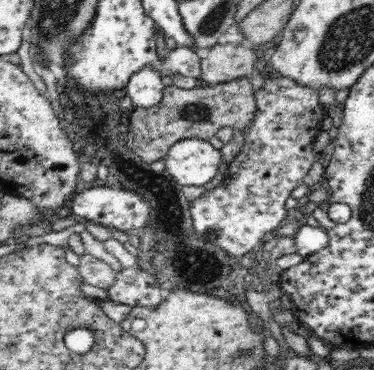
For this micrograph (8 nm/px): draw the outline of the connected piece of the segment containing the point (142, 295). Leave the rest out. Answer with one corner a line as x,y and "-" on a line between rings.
121,268
117,272
115,283
111,284
111,287
108,287
106,291
109,299
115,303
123,303
123,305
131,307
142,305
148,309
157,307
163,301
166,293
163,291
157,276
142,268

